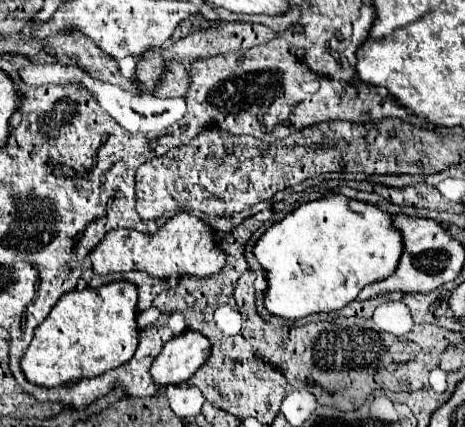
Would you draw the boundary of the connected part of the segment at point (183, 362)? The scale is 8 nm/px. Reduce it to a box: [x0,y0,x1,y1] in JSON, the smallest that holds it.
[150,331,210,387]

